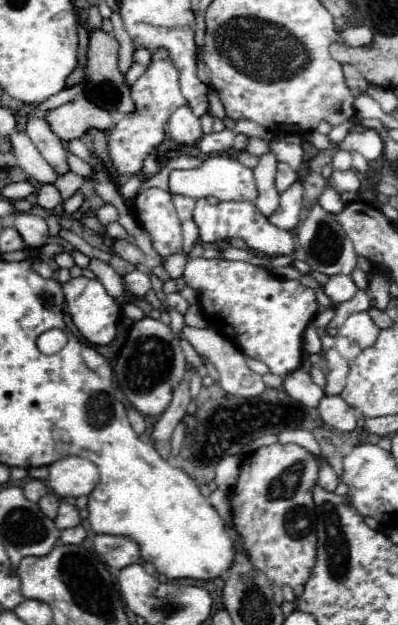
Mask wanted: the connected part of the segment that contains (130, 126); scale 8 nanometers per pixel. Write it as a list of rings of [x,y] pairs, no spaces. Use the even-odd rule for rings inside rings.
[[[159,48],[153,54],[153,60],[145,74],[131,86],[131,96],[135,100],[137,110],[117,122],[113,130],[109,130],[109,156],[113,160],[115,170],[119,170],[119,174],[123,176],[139,174],[145,156],[165,140],[163,124],[167,122],[171,112],[175,112],[175,108],[179,108],[181,104],[187,104],[179,90],[179,72],[165,48]]]

